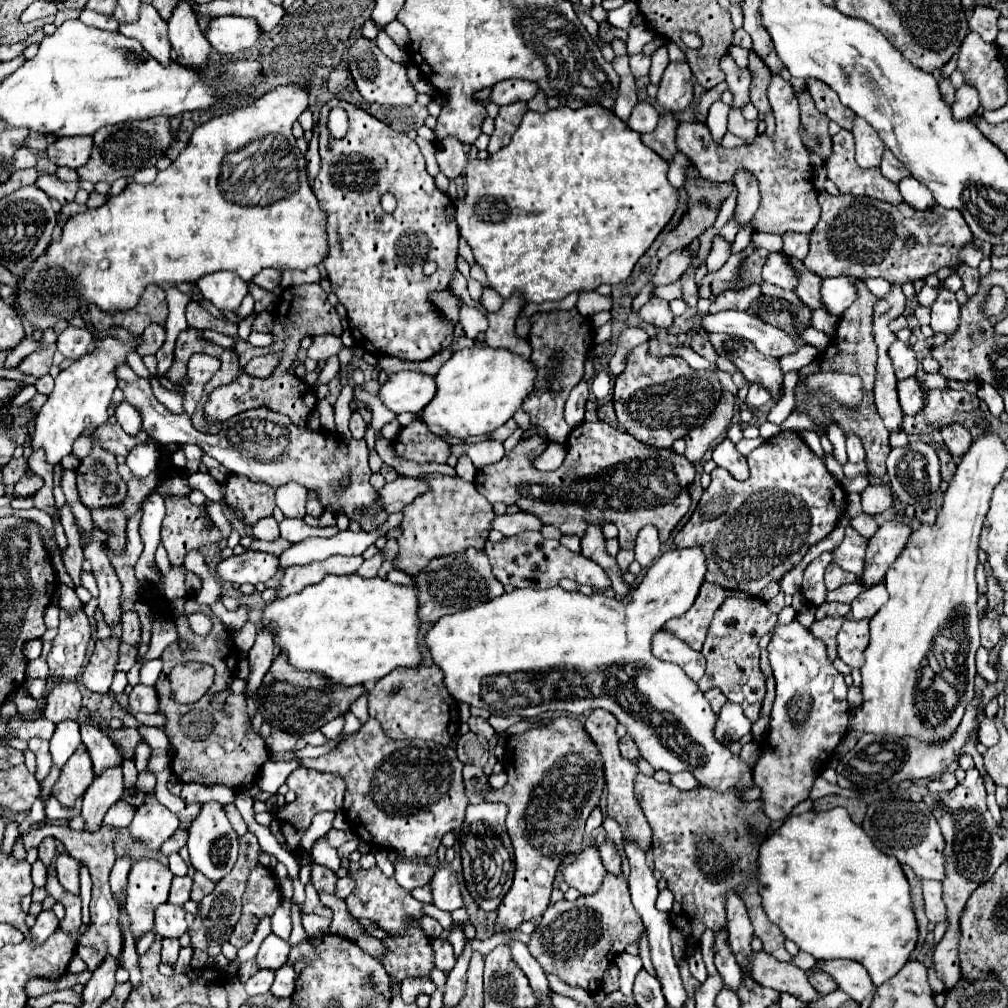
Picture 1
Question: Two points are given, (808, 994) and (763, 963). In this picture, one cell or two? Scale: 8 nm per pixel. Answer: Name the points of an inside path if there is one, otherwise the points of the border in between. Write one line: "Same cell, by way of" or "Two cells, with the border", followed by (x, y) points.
Same cell, by way of (785, 977)

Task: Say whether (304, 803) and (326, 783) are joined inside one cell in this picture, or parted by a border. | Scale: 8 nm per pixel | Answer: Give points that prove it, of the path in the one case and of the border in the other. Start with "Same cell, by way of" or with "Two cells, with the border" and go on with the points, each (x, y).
Same cell, by way of (312, 788)

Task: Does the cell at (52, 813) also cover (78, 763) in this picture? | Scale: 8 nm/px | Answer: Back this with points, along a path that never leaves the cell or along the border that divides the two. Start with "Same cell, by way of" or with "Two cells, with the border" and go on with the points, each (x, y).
Two cells, with the border (52, 797), (57, 798), (57, 800), (60, 802), (60, 805), (62, 807), (65, 807), (66, 809), (73, 809), (75, 806)

